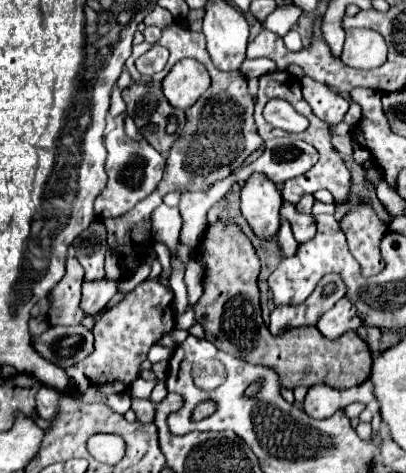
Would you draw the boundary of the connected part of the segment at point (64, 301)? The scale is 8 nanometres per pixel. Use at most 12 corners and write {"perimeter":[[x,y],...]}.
{"perimeter":[[66,260],[66,274],[50,292],[48,322],[74,326],[80,310],[84,269]]}

